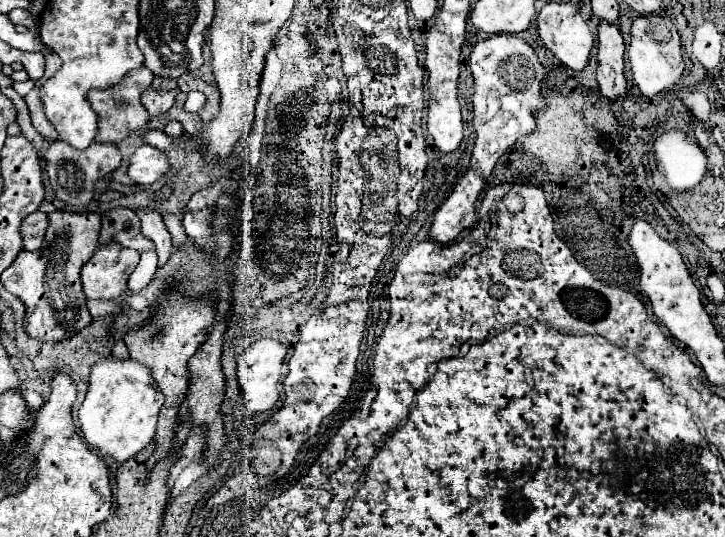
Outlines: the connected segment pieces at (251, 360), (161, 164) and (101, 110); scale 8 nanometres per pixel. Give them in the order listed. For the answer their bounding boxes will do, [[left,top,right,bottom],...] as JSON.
[[238,340,286,412],[128,146,170,184],[88,66,154,144]]

